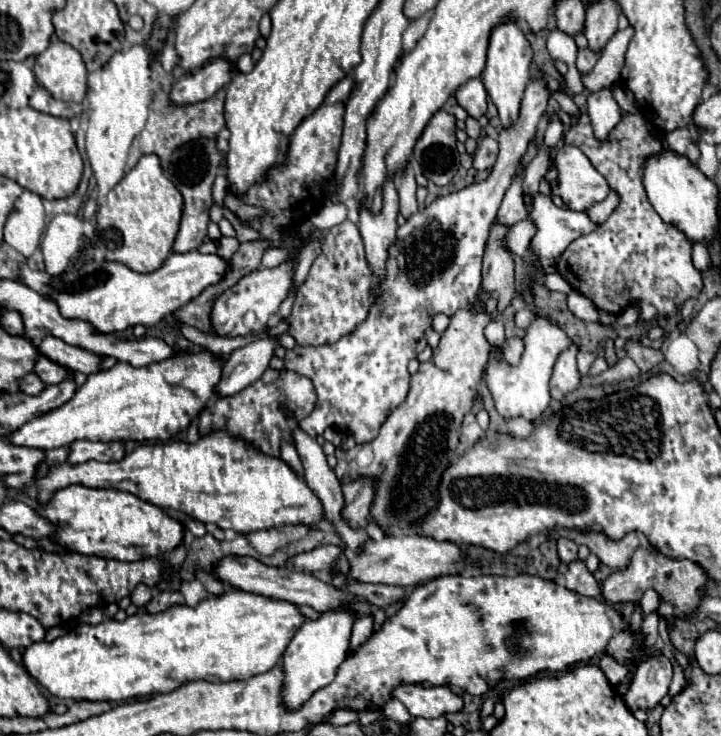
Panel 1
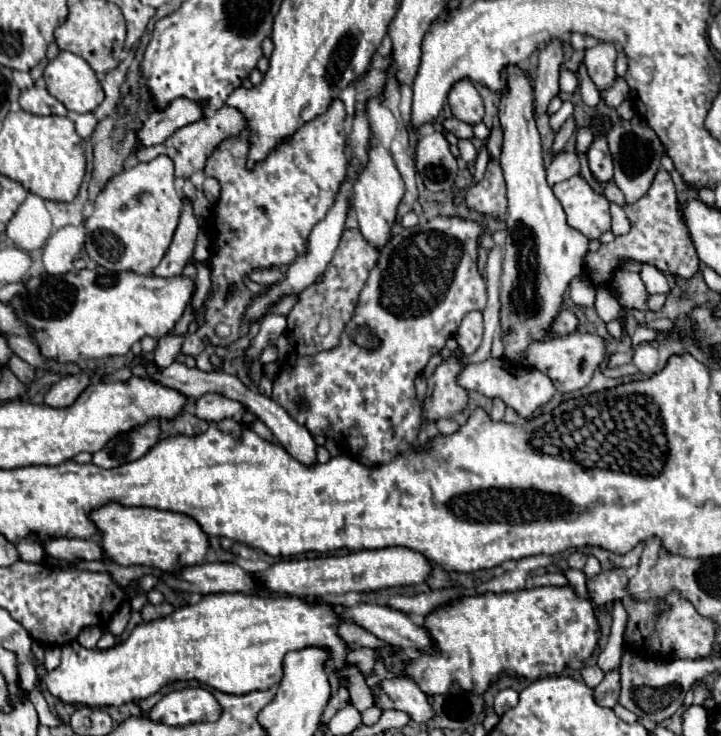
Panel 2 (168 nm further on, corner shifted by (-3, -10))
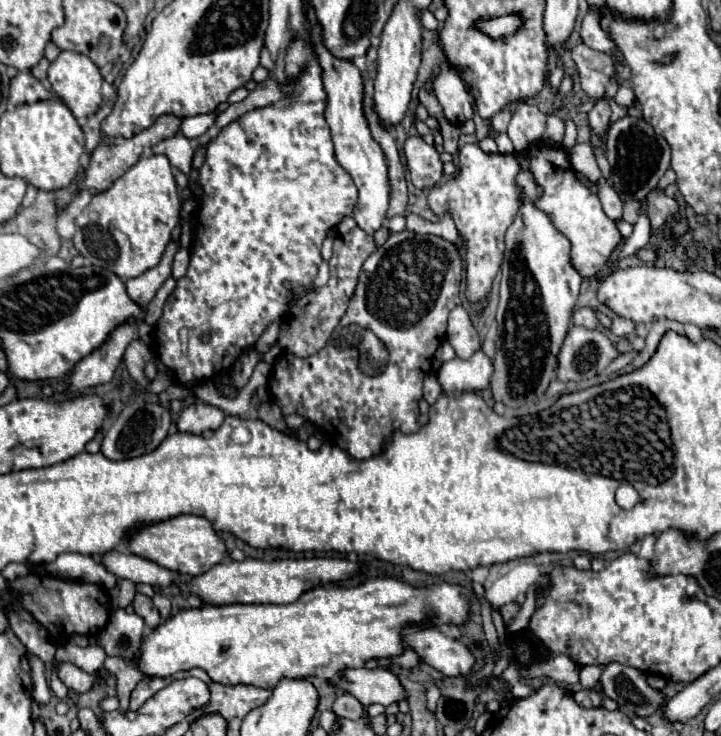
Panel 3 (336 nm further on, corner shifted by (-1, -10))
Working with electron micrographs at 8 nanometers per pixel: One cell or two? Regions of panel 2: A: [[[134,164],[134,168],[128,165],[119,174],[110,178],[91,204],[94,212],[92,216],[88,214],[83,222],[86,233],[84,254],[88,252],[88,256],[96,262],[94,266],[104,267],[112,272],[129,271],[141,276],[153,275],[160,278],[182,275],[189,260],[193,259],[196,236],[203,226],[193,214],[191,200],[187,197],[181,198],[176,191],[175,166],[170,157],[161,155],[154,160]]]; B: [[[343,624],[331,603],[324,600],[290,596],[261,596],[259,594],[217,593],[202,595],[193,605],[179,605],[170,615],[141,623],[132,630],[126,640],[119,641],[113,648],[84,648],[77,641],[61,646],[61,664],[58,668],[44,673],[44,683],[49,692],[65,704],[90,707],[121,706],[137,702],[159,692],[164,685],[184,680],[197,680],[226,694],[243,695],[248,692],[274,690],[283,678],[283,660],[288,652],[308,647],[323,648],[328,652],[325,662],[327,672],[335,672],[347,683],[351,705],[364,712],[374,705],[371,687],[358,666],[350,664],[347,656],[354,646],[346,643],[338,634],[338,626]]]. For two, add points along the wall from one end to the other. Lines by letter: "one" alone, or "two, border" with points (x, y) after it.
A: two, border (183, 198), (182, 208), (171, 242), (151, 274)
B: one

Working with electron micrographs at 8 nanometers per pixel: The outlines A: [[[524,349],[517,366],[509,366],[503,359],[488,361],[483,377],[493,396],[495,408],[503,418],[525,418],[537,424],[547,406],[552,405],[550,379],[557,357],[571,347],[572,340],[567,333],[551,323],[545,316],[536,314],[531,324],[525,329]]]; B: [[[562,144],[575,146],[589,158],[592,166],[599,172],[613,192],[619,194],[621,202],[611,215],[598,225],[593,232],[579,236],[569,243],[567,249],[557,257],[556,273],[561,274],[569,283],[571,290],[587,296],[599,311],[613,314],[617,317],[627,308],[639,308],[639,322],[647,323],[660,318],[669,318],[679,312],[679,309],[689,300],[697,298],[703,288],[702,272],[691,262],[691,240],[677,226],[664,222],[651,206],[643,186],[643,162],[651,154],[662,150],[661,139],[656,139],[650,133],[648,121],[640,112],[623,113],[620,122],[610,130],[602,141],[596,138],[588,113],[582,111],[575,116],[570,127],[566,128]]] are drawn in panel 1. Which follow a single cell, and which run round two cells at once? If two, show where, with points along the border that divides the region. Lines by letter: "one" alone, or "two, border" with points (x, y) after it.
A: one
B: one

